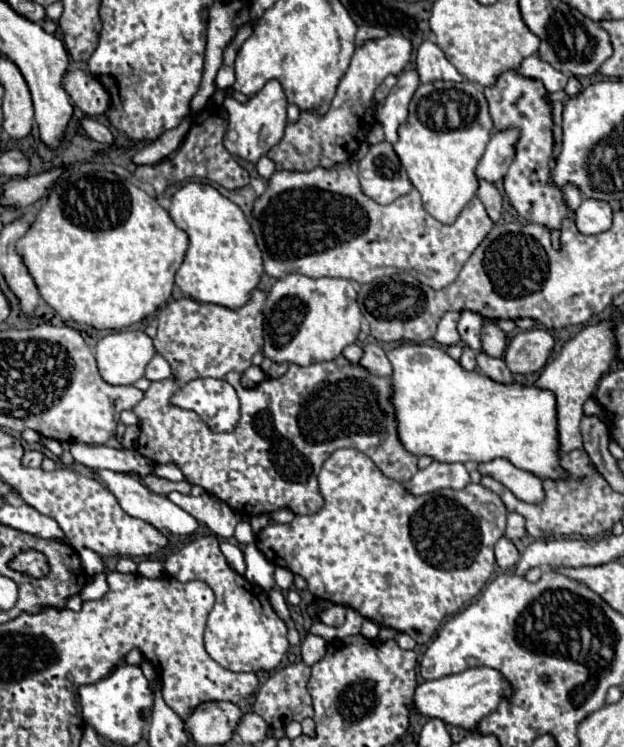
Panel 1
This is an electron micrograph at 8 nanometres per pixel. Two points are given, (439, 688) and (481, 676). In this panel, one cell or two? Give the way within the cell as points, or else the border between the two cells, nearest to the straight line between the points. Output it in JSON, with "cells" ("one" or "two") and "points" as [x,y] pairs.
{"cells":"one","points":[[460,681]]}

